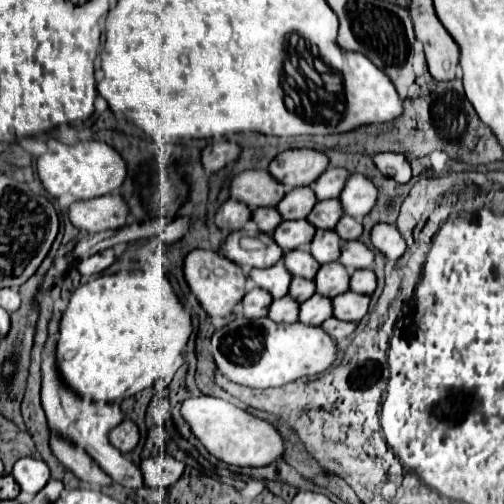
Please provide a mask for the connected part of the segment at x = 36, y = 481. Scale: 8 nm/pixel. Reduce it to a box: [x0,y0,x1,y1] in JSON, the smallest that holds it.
[12,456,50,496]

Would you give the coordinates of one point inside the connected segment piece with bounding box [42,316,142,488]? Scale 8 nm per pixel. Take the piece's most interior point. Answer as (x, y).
(87, 425)

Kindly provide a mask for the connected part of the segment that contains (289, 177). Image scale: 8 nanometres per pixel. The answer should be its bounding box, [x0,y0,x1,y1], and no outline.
[268,150,328,188]

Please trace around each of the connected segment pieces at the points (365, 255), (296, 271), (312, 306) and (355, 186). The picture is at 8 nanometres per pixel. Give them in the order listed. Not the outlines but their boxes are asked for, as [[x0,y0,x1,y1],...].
[[338,240,374,272],[284,250,320,280],[298,294,332,326],[338,174,376,220]]

